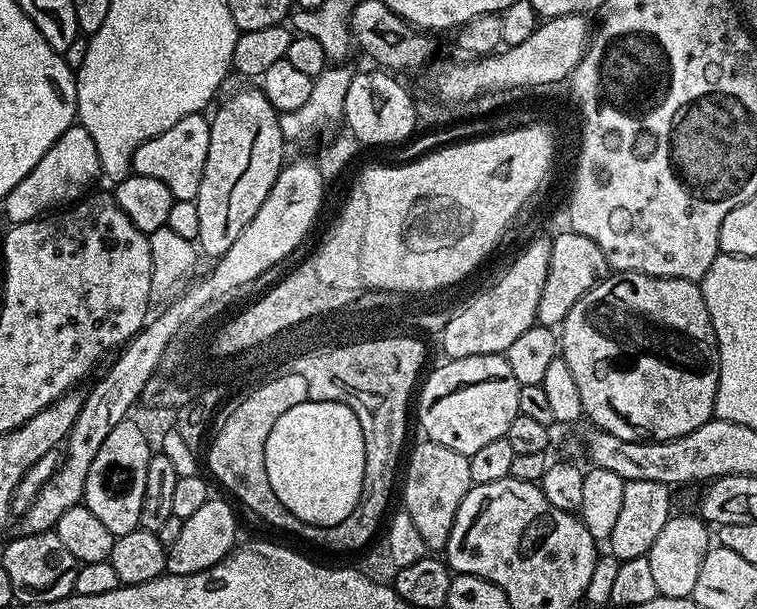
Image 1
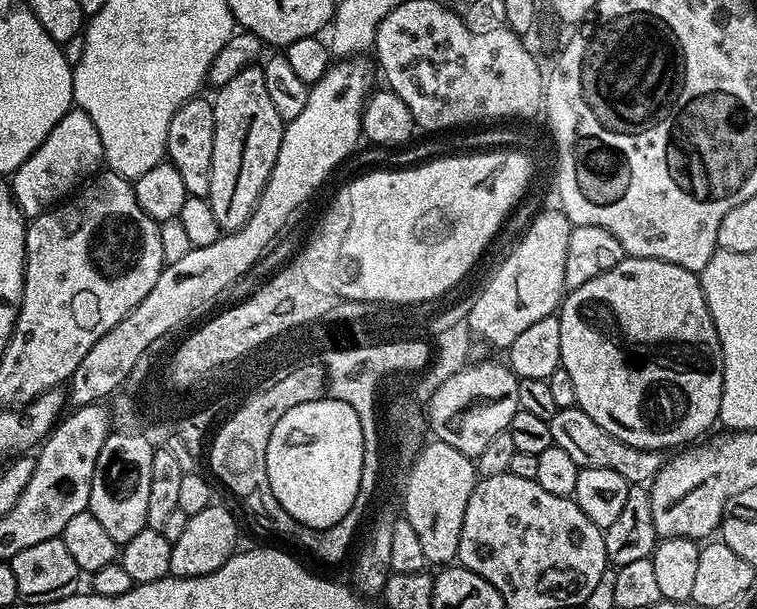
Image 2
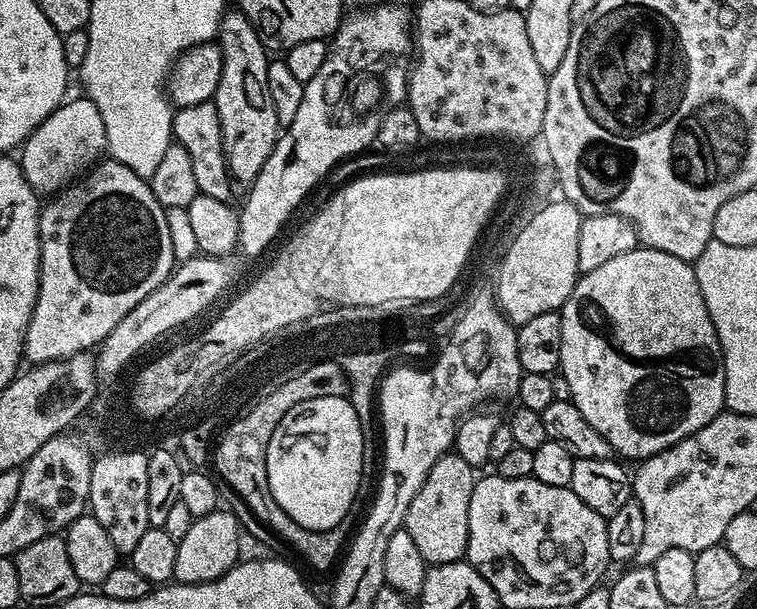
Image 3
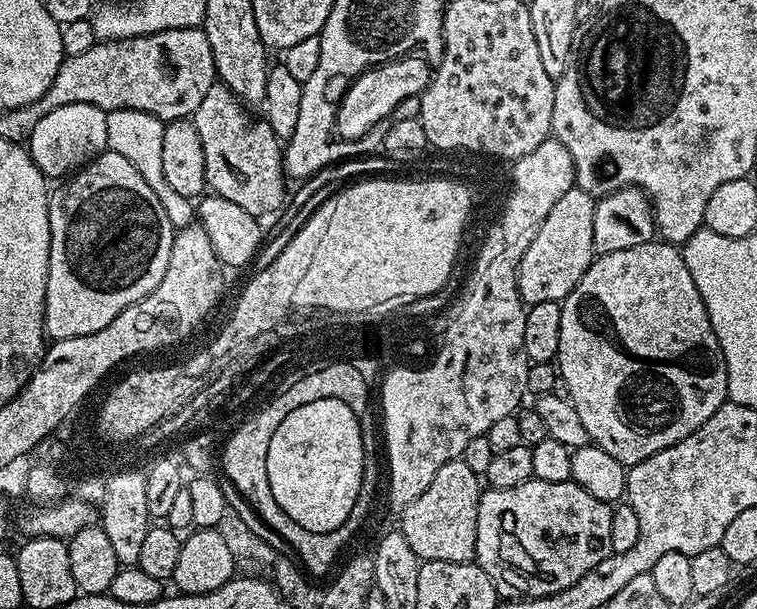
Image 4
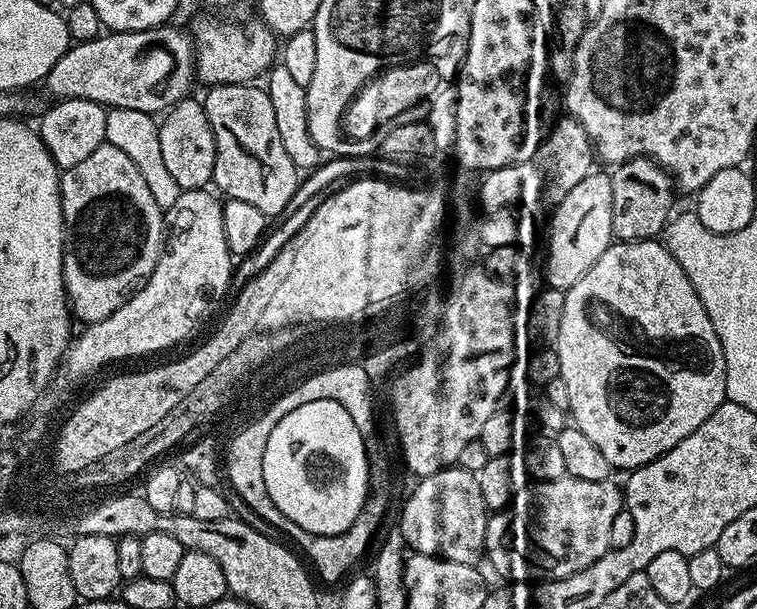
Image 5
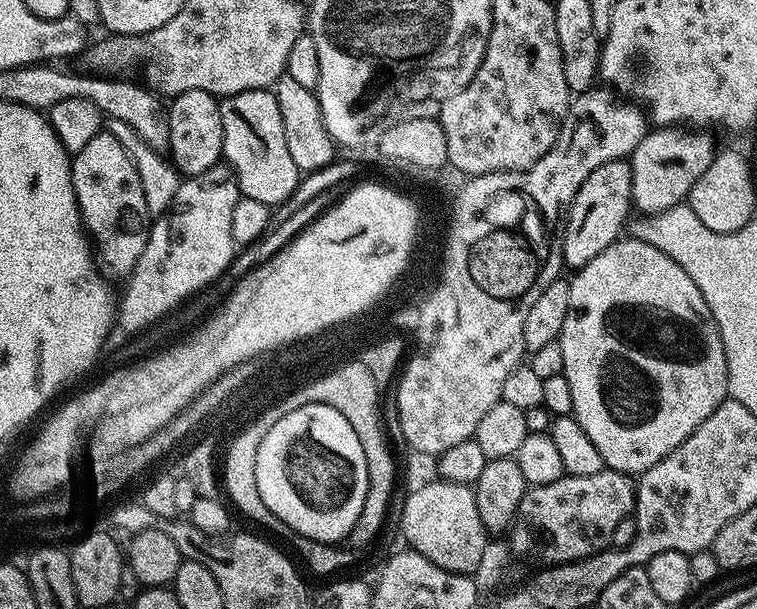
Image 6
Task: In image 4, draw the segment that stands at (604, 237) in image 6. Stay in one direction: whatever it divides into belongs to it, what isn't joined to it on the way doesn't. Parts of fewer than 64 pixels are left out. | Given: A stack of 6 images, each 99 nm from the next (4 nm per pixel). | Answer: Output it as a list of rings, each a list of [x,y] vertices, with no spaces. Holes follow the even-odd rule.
[[[573,187],[555,203],[535,235],[530,248],[524,252],[516,271],[516,285],[525,305],[538,302],[562,302],[578,286],[582,274],[592,265],[594,246],[594,214],[597,197],[586,190]]]

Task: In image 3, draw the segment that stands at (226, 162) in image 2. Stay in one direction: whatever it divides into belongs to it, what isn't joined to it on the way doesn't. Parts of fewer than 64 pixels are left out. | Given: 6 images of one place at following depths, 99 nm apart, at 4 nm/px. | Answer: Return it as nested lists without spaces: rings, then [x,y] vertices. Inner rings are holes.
[[[239,10],[225,11],[218,43],[222,52],[222,74],[214,103],[222,126],[224,160],[228,163],[229,177],[237,185],[250,186],[258,178],[266,158],[270,158],[282,131],[270,98],[270,82],[266,82],[270,52],[258,38],[252,23]]]

